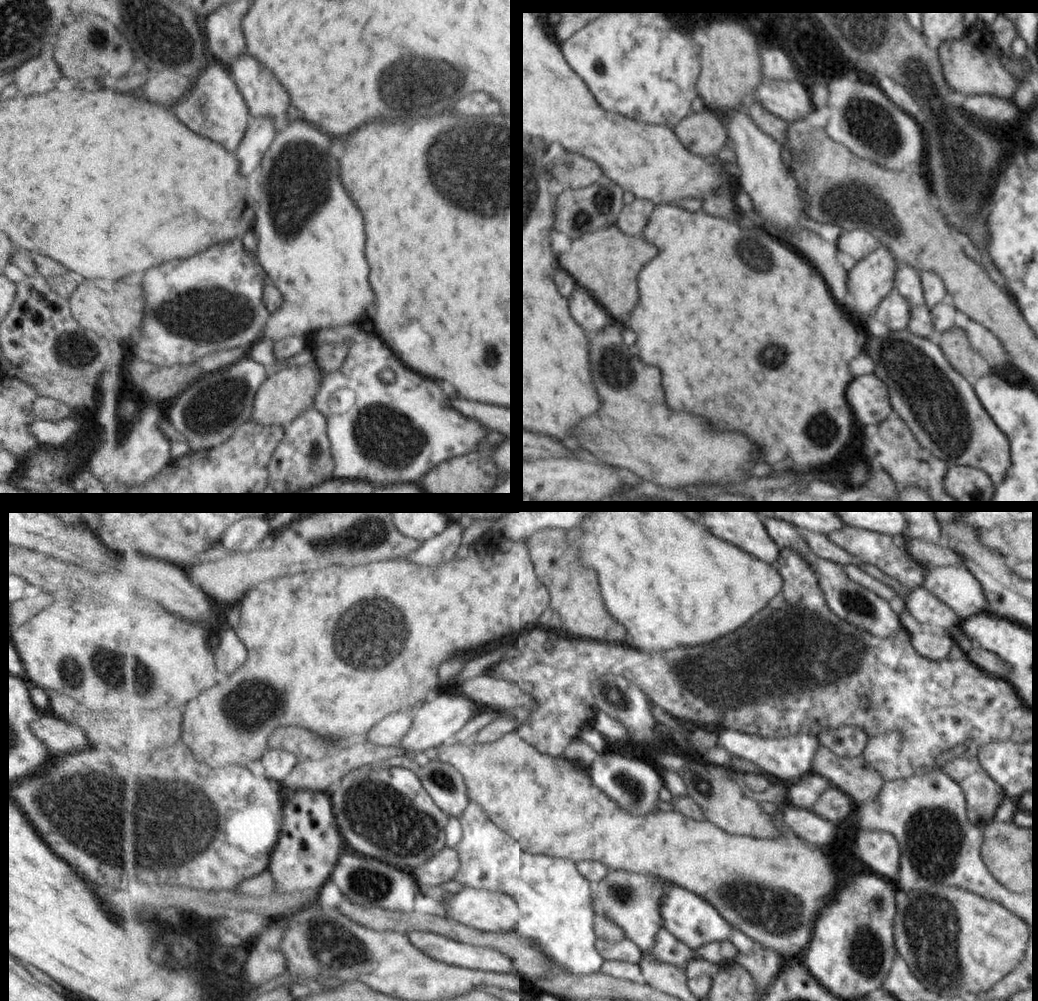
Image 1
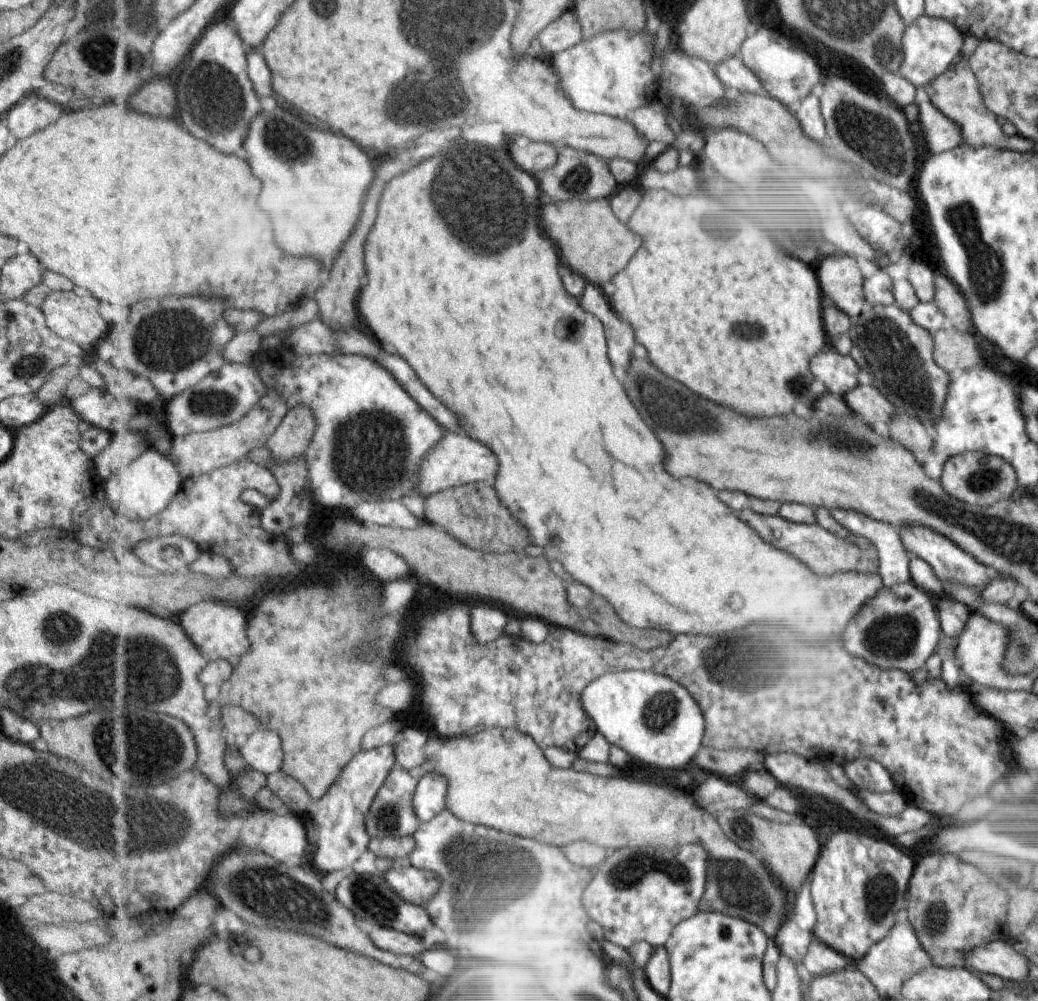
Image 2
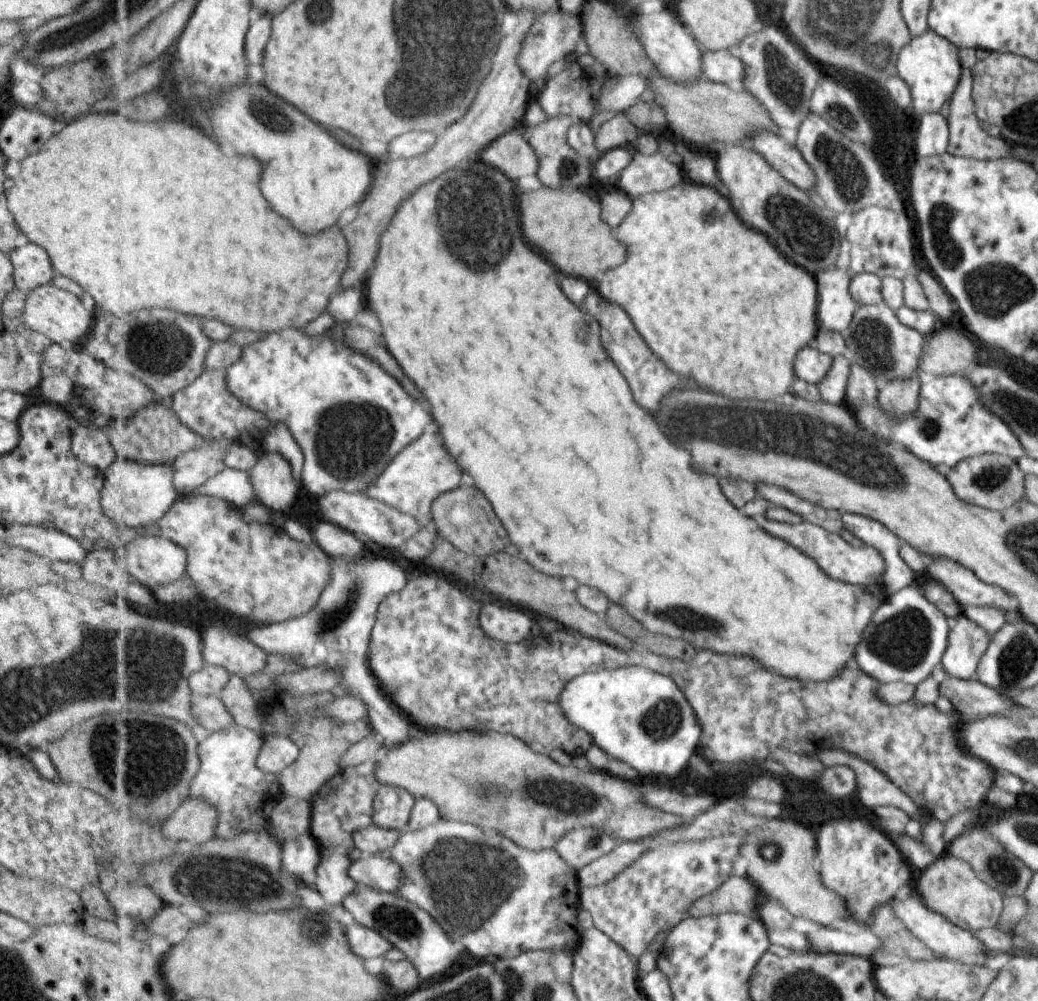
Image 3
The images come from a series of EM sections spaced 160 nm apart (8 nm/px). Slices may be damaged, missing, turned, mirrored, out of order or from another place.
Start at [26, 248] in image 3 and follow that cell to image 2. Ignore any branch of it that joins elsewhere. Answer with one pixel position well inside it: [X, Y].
[19, 274]

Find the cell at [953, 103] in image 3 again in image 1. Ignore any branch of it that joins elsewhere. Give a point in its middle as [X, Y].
[974, 66]

